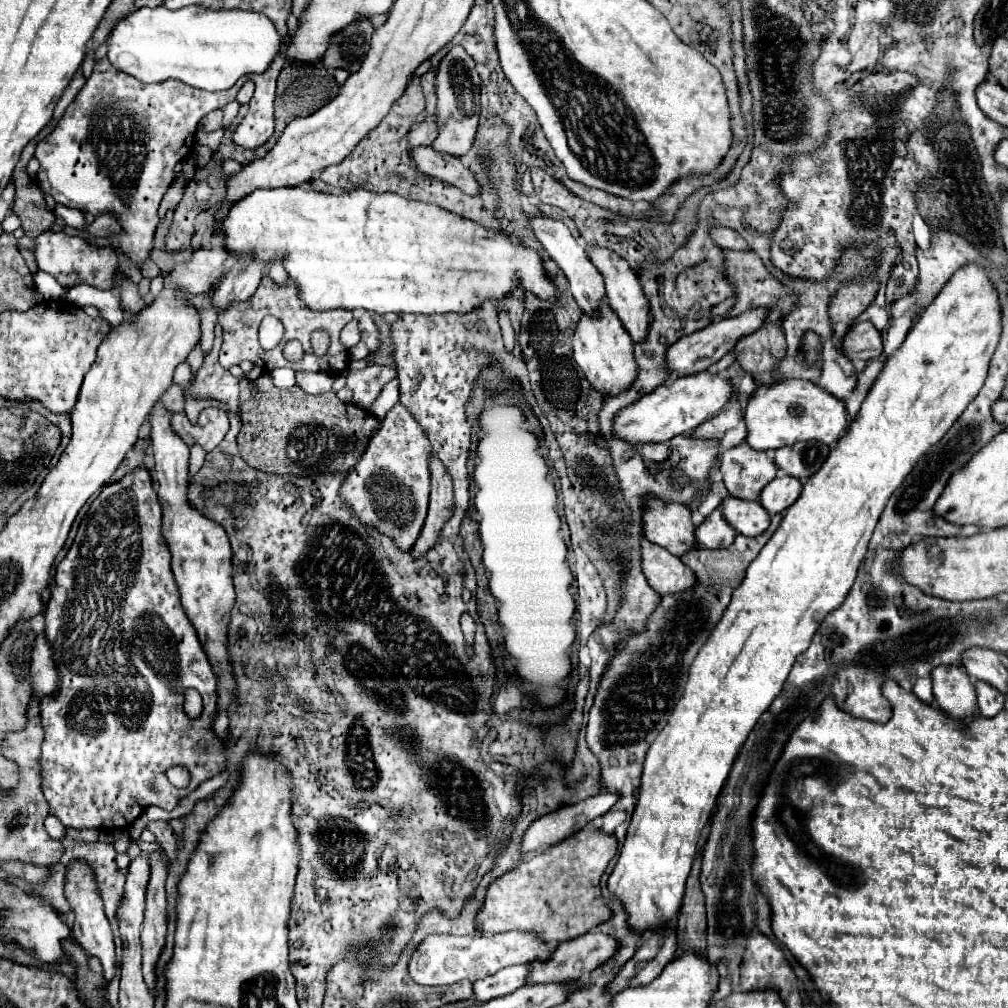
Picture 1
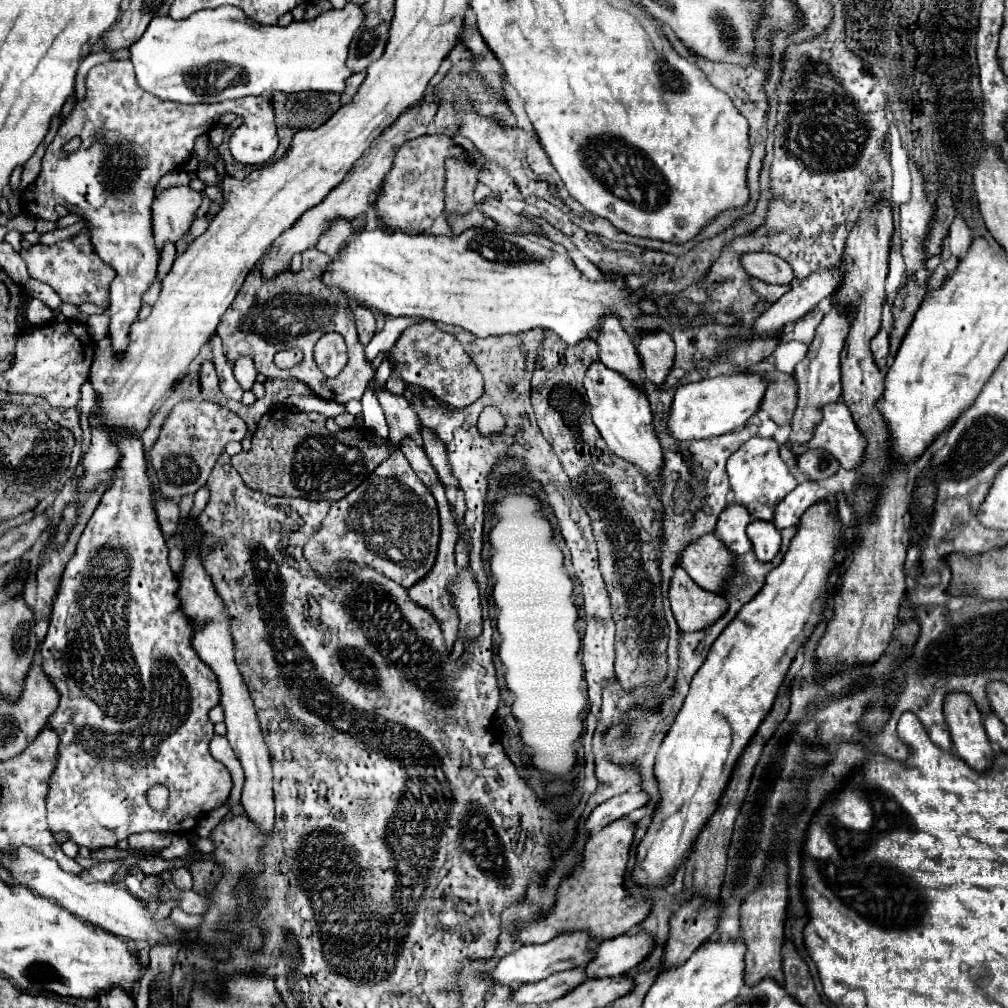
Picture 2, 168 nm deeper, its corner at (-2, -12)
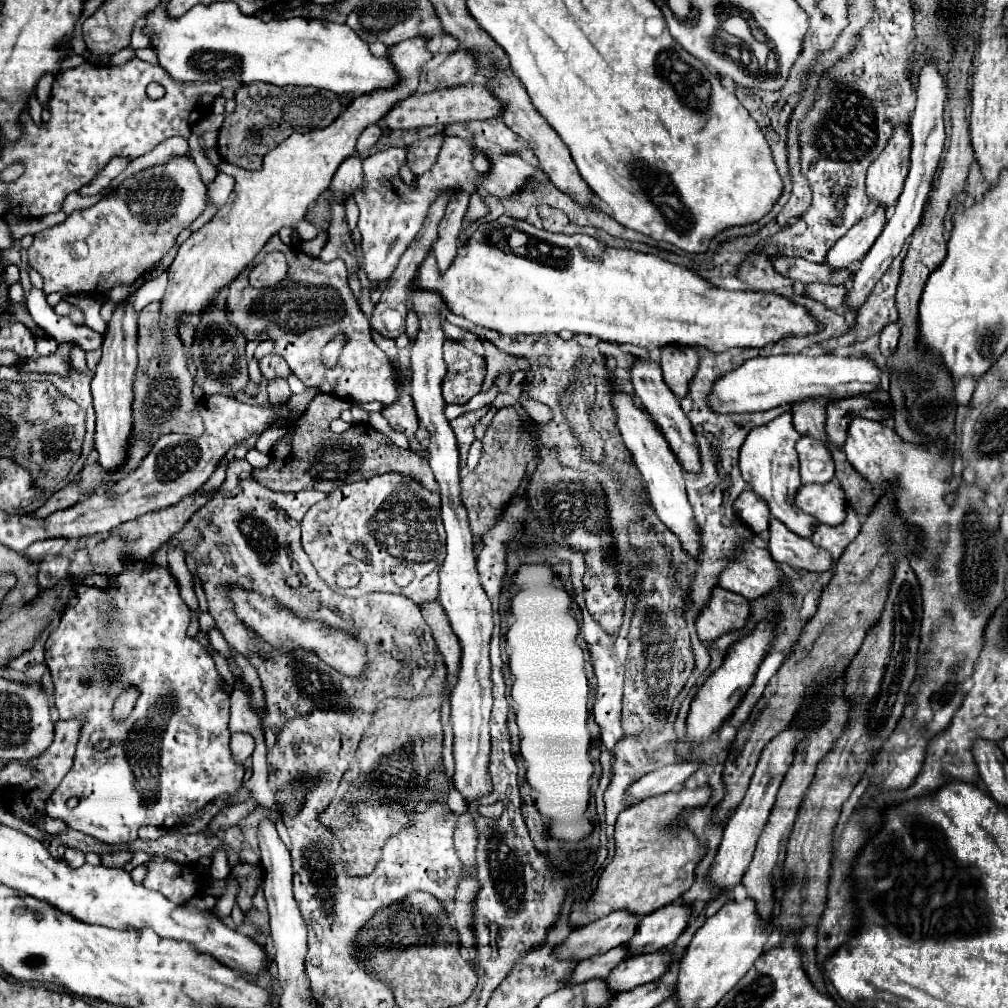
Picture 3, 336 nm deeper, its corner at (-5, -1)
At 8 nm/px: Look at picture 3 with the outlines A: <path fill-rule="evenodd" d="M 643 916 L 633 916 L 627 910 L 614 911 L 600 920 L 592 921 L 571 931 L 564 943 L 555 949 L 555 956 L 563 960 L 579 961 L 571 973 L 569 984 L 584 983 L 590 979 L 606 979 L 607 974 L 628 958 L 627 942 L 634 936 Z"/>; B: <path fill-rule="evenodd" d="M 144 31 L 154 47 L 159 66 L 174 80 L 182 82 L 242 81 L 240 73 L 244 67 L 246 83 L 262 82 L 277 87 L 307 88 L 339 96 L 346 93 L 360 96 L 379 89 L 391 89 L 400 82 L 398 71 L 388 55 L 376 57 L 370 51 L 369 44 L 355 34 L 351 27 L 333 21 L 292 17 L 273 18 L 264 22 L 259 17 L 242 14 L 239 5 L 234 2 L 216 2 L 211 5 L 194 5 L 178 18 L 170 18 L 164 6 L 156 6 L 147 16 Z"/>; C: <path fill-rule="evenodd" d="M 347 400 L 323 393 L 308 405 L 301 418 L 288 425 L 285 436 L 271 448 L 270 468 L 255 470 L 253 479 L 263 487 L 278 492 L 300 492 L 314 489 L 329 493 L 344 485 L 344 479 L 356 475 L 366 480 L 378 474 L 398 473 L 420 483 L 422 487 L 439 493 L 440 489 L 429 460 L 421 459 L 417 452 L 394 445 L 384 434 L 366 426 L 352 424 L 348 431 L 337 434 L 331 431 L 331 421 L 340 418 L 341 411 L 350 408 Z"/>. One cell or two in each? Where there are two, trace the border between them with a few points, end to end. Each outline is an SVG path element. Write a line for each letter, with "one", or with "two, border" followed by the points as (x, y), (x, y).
A: two, border (626, 944), (623, 943), (610, 948), (606, 952), (586, 957), (579, 962)
B: one
C: one

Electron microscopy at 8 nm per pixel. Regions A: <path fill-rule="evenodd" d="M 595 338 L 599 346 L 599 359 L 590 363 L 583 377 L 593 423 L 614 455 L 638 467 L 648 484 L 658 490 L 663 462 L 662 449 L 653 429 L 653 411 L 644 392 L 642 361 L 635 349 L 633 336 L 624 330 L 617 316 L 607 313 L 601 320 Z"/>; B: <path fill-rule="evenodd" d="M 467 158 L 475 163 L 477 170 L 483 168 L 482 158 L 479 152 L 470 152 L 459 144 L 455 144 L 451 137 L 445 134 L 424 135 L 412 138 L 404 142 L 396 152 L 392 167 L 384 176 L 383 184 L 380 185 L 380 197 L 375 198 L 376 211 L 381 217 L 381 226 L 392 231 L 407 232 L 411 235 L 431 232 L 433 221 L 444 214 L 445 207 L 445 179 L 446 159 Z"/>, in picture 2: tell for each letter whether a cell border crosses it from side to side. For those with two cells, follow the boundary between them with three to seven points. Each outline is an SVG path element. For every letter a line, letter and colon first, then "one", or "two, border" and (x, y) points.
A: two, border (599, 359), (637, 386), (643, 388)
B: one

